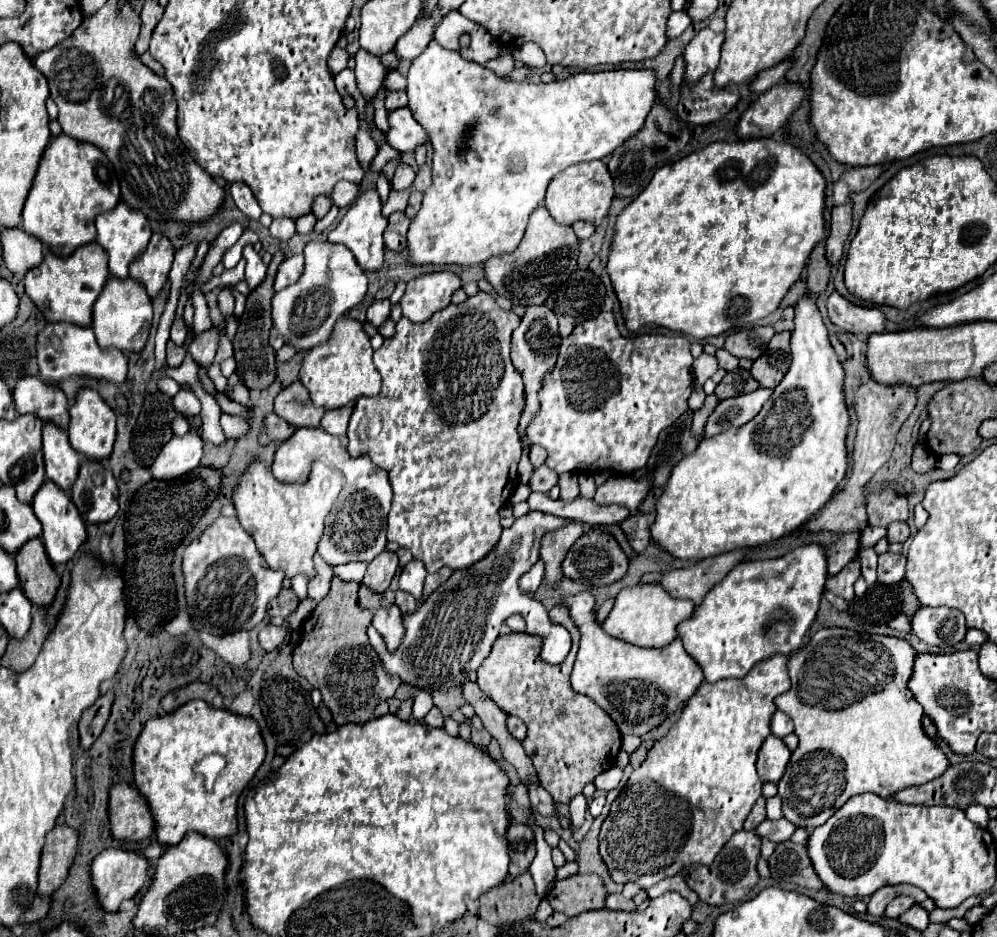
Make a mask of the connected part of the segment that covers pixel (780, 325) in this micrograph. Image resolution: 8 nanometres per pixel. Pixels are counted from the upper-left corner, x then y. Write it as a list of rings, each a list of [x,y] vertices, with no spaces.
[[[785,308],[783,310],[783,316],[775,322],[773,326],[777,332],[779,330],[793,330],[793,308]]]

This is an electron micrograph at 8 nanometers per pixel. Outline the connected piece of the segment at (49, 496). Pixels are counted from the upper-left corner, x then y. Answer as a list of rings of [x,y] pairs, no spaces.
[[[47,480],[33,498],[33,512],[39,518],[39,522],[43,524],[41,540],[45,544],[45,552],[47,552],[47,558],[51,560],[51,564],[57,566],[57,564],[67,564],[69,560],[73,560],[73,556],[77,552],[81,552],[83,544],[87,542],[87,532],[85,532],[85,522],[81,520],[71,498]]]

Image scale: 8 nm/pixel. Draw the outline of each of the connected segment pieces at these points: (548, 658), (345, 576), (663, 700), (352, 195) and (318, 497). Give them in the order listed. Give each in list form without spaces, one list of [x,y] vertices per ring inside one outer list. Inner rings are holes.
[[[529,512],[517,518],[511,528],[503,530],[499,544],[495,544],[489,556],[485,556],[479,564],[471,564],[471,568],[453,572],[449,580],[431,592],[423,602],[419,602],[413,612],[403,616],[405,636],[395,652],[387,648],[377,630],[369,628],[371,646],[377,652],[383,670],[389,676],[401,678],[401,684],[409,684],[413,690],[457,690],[461,688],[461,682],[467,678],[467,674],[475,672],[489,656],[503,620],[515,612],[522,614],[526,621],[525,633],[543,638],[539,658],[547,664],[563,662],[571,648],[569,632],[563,626],[551,622],[545,608],[537,600],[523,596],[519,592],[517,580],[539,560],[541,538],[547,532],[559,530],[567,524],[567,518],[543,512]]]
[[[351,562],[351,564],[343,564],[343,566],[335,566],[333,570],[335,570],[335,576],[339,576],[341,580],[361,582],[363,576],[365,576],[367,566],[361,564],[361,562]]]
[[[579,594],[567,598],[565,606],[571,610],[573,620],[581,632],[581,644],[571,674],[571,686],[575,692],[583,692],[603,708],[617,724],[621,736],[643,736],[657,728],[663,720],[675,714],[703,684],[703,670],[685,652],[679,638],[661,650],[649,650],[631,646],[617,638],[611,638],[595,622],[595,600],[591,594]]]
[[[339,182],[335,186],[335,192],[333,192],[333,204],[337,204],[339,208],[341,206],[349,206],[353,200],[357,200],[361,194],[361,188],[349,188],[349,182]]]
[[[319,460],[311,464],[309,478],[303,484],[277,482],[271,474],[271,468],[261,462],[253,462],[243,474],[233,494],[233,502],[241,526],[255,538],[255,544],[269,568],[285,572],[285,578],[289,580],[297,574],[303,574],[307,580],[311,580],[315,578],[313,554],[317,552],[323,536],[327,512],[341,490],[343,476]]]

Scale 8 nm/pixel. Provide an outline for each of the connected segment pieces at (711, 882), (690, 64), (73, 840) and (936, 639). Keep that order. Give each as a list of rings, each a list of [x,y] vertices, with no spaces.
[[[741,830],[731,836],[731,840],[723,846],[723,850],[717,854],[711,866],[689,864],[681,870],[681,876],[685,878],[687,886],[699,894],[701,902],[707,902],[711,906],[737,904],[755,888],[759,880],[757,872],[759,858],[761,858],[761,838],[757,836],[755,830]]]
[[[703,28],[685,48],[685,74],[683,84],[695,86],[705,74],[713,72],[719,64],[719,52],[723,44],[723,32],[715,34],[709,28]]]
[[[57,824],[45,838],[39,864],[39,896],[51,896],[67,878],[69,866],[77,852],[77,832],[65,824]]]
[[[923,606],[911,618],[913,632],[929,646],[951,650],[965,638],[965,616],[955,608],[927,608]]]

